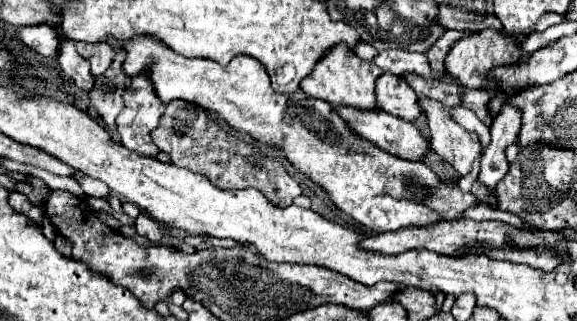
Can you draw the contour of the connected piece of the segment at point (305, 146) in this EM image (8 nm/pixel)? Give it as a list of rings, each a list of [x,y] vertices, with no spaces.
[[[136,35],[126,41],[110,39],[108,43],[112,45],[112,49],[116,53],[122,53],[122,51],[126,53],[122,71],[128,77],[136,77],[136,75],[144,73],[152,79],[154,91],[162,103],[170,103],[172,99],[184,99],[184,101],[196,103],[196,105],[204,107],[206,111],[220,115],[236,131],[248,133],[260,143],[272,143],[272,145],[284,149],[286,157],[294,163],[294,167],[298,167],[302,173],[306,173],[318,185],[322,185],[338,209],[342,209],[346,215],[350,215],[352,219],[356,219],[358,223],[362,223],[364,227],[368,227],[374,233],[396,231],[404,225],[428,225],[428,223],[436,223],[436,221],[460,219],[464,209],[468,209],[470,205],[476,205],[476,197],[472,193],[462,193],[458,185],[442,183],[430,171],[430,167],[426,167],[424,163],[394,157],[394,155],[378,149],[374,143],[356,137],[346,127],[346,123],[332,111],[332,105],[326,101],[310,97],[310,117],[290,115],[288,97],[282,97],[282,93],[272,91],[270,77],[268,77],[264,65],[250,55],[234,57],[232,65],[224,67],[210,59],[182,57],[182,55],[174,53],[174,49],[170,49],[164,41],[160,41],[158,37],[150,37],[150,35]]]

